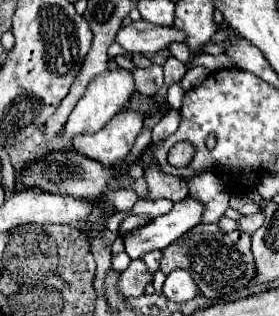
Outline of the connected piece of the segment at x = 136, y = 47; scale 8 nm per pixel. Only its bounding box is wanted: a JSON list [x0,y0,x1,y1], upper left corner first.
[116,19,180,55]

